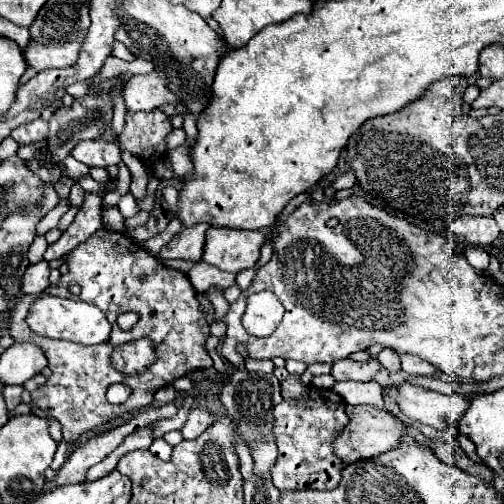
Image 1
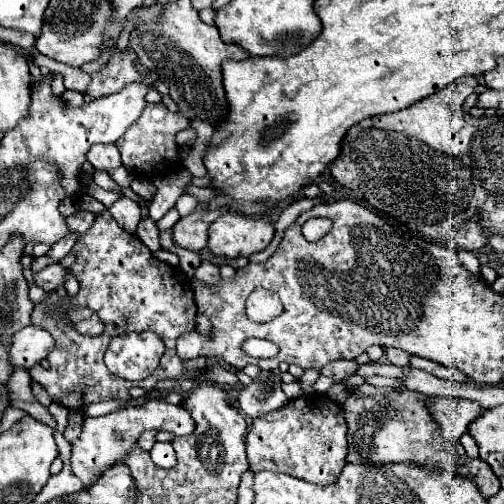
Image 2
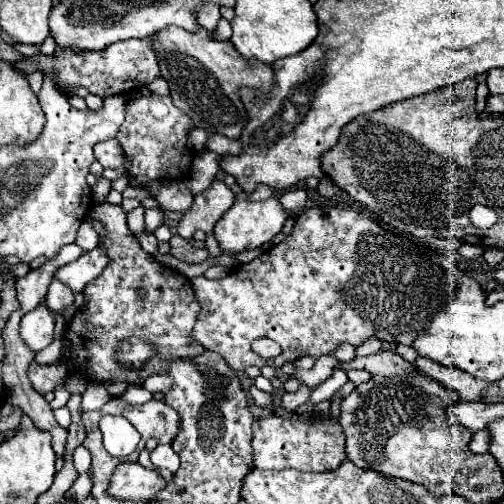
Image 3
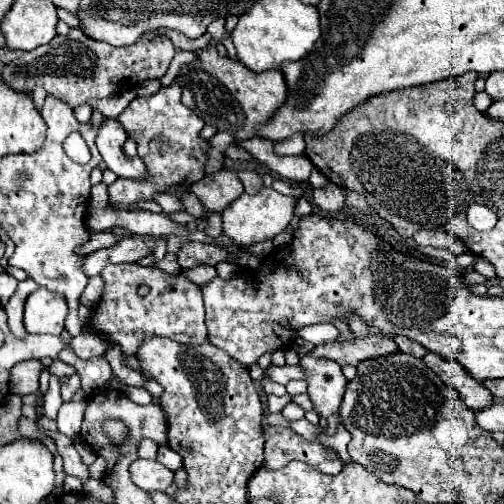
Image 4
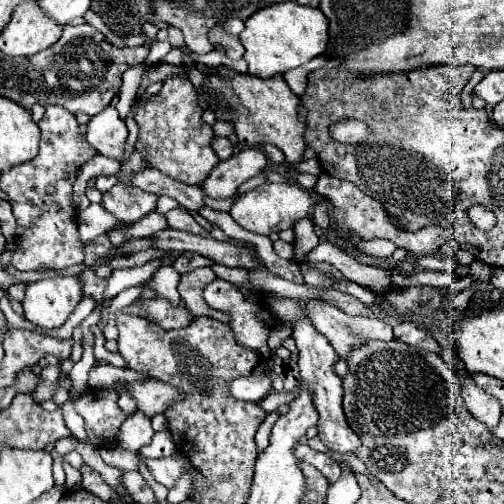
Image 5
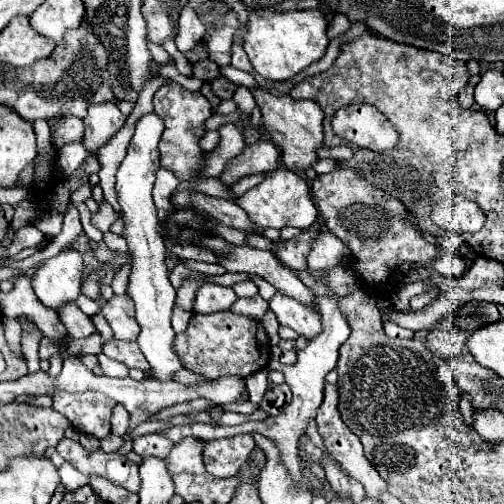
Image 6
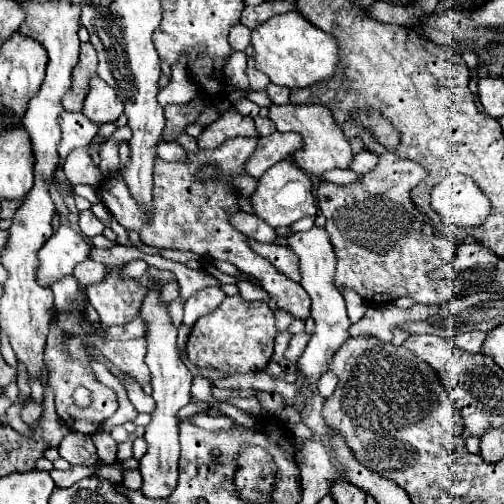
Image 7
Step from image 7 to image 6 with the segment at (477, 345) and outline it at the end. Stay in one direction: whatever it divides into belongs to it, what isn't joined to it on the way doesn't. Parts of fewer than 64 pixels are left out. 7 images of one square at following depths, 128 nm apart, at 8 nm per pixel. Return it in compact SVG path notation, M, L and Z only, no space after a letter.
M430 330L426 334L426 346L436 352L440 358L448 360L452 356L458 356L466 352L466 342L468 342L468 332L458 332L458 330Z

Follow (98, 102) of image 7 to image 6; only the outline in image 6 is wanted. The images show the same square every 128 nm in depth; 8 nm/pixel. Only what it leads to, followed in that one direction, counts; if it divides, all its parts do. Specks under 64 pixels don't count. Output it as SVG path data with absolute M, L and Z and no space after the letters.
M108 100L104 104L92 104L92 108L88 108L88 116L84 118L84 148L88 152L96 152L124 126L124 120L126 118L122 116L114 100Z

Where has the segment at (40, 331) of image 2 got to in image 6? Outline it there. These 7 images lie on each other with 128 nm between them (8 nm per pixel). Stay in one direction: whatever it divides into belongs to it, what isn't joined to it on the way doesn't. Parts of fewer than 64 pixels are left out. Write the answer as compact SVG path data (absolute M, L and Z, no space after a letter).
M76 248L60 250L56 256L44 260L30 278L38 300L54 310L70 300L76 300L84 274L82 262L84 254Z

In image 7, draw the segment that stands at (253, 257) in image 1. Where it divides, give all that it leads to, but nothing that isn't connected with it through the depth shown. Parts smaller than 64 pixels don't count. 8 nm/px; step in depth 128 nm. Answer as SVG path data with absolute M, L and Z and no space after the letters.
M292 160L278 162L268 172L264 172L264 176L258 180L256 192L252 194L252 206L256 210L256 216L260 216L272 228L290 226L292 222L300 220L304 216L316 216L318 214L318 204L316 204L312 180Z

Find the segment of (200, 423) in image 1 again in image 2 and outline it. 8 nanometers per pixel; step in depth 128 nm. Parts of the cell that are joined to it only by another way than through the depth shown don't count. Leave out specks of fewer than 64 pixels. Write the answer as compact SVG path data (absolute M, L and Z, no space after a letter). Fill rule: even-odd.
M148 400L144 406L126 406L118 412L98 418L86 416L82 436L72 446L72 472L82 480L86 490L92 488L106 468L122 462L124 456L136 448L140 434L146 430L166 430L174 436L186 436L194 430L194 420L184 408L160 400ZM118 436L122 436L122 440L118 440Z

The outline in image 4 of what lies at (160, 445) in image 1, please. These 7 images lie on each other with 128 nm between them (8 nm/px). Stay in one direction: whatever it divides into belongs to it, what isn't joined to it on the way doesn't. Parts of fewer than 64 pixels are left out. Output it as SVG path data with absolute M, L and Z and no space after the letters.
M166 444L160 446L160 450L158 450L158 460L162 460L162 464L168 466L170 470L176 470L176 468L182 466L182 458L180 458L180 454L176 454L176 452L174 452L172 448L168 448Z

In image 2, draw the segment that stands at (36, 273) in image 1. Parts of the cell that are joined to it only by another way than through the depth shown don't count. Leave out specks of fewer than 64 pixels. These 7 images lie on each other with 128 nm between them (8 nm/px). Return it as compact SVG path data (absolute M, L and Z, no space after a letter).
M56 264L56 266L48 266L42 272L35 274L33 282L38 286L42 286L44 290L52 292L52 290L58 290L60 286L64 286L68 274L70 274L70 268L66 268L62 264Z

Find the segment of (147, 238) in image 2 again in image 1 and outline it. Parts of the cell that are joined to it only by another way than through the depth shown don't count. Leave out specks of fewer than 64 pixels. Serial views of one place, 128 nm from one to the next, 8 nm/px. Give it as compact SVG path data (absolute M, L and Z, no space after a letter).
M126 194L126 196L118 202L118 208L120 208L122 216L130 216L130 218L140 212L140 208L138 208L138 204L136 204L136 200L134 200L132 194Z

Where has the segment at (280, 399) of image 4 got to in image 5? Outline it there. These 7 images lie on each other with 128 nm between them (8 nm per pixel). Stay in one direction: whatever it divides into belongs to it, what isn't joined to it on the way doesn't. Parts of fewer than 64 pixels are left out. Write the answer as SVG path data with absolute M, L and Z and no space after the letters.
M272 412L272 414L268 414L264 421L261 423L255 435L258 454L260 454L260 452L264 452L264 448L268 446L271 429L276 420L278 420L278 414L276 414L276 412Z

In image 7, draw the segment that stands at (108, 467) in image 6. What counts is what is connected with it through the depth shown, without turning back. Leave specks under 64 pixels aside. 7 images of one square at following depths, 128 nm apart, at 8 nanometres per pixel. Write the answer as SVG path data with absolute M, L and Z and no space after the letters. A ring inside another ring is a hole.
M70 432L62 444L58 446L58 452L64 460L68 460L70 464L96 464L98 456L96 456L96 448L90 436L80 434L80 432ZM128 470L122 484L128 488L128 490L140 490L142 488L142 476L140 476L140 470Z

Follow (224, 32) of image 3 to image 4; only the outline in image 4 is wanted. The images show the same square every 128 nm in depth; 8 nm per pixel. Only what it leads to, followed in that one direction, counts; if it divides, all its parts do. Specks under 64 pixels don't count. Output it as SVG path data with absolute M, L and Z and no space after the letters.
M162 29L162 32L168 36L176 49L182 51L196 51L208 45L212 37L209 33L202 35L198 39L189 39L182 33L177 33L176 30Z

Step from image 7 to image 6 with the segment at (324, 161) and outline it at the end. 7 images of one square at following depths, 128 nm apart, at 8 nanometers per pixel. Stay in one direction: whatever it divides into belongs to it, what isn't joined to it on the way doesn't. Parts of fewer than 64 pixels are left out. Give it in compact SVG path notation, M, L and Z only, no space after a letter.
M258 88L252 90L260 110L262 110L262 122L266 130L266 138L276 142L276 146L282 150L282 162L290 170L304 172L312 168L320 158L318 150L324 148L324 110L314 104L314 100L294 100L290 96L272 96L268 90Z

